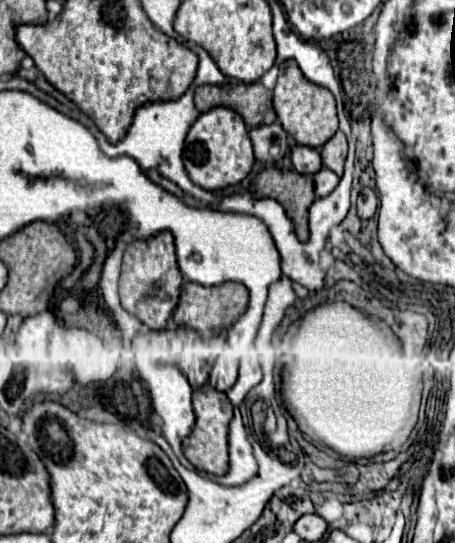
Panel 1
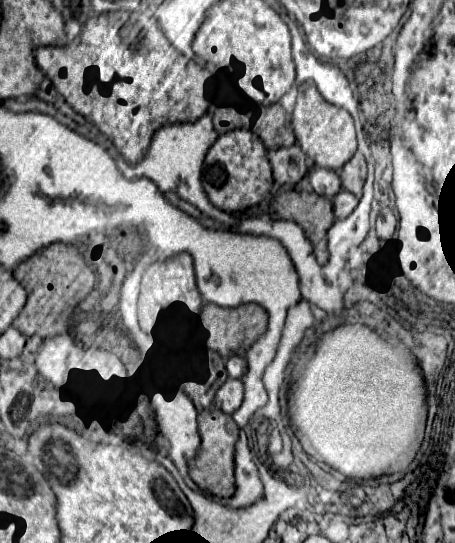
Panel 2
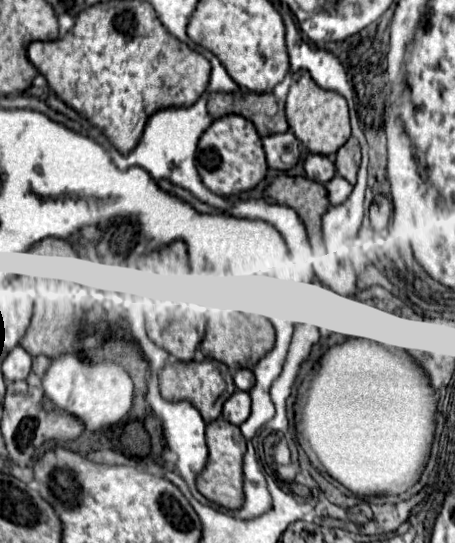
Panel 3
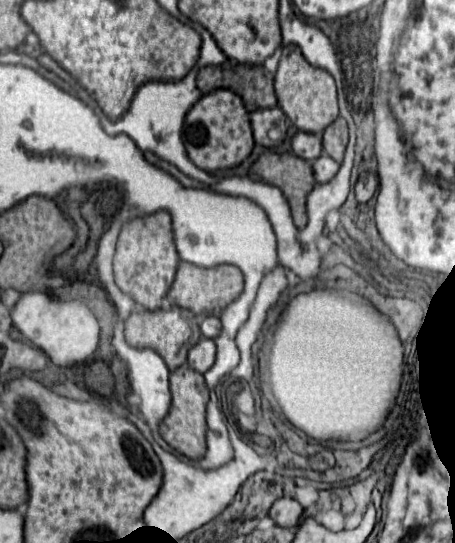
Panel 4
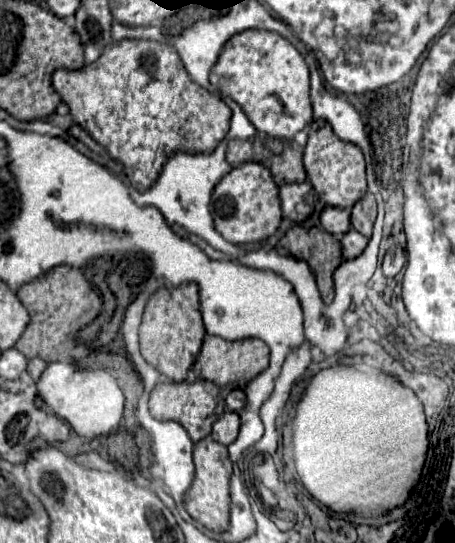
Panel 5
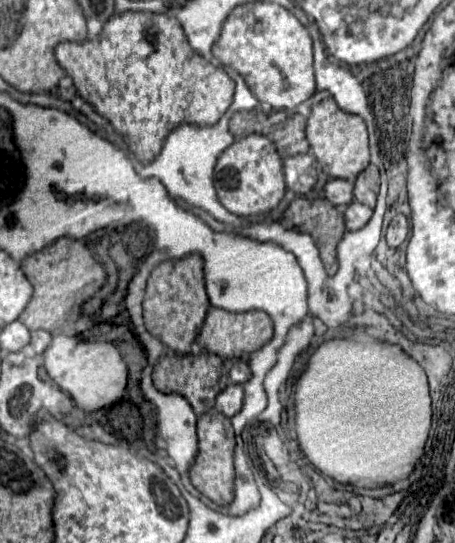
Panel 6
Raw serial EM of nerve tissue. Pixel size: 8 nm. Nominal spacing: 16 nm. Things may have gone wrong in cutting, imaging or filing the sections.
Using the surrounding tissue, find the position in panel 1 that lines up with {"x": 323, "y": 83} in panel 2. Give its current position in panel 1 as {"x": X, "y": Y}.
{"x": 304, "y": 61}

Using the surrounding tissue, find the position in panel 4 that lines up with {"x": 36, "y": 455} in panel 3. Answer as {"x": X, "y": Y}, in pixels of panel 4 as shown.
{"x": 2, "y": 381}

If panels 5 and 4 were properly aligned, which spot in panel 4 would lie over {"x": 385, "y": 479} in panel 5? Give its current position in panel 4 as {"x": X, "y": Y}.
{"x": 362, "y": 404}

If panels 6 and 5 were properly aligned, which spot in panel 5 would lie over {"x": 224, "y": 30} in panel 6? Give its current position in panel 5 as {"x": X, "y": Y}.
{"x": 222, "y": 58}

